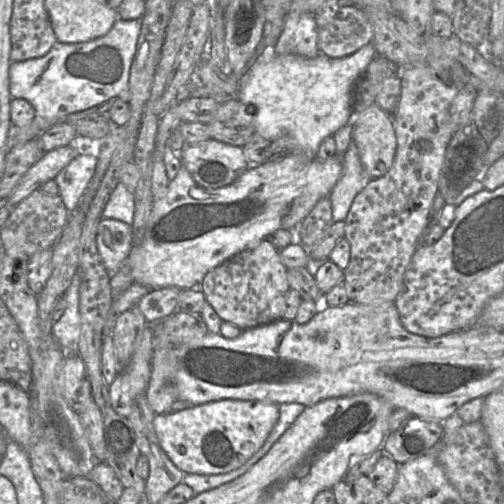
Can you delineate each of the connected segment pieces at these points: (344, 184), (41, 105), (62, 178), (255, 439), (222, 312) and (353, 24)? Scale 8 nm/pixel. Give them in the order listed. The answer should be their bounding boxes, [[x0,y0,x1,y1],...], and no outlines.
[[329,152,371,222],[9,18,141,119],[55,154,98,213],[153,399,279,475],[198,239,291,331],[318,5,373,59]]

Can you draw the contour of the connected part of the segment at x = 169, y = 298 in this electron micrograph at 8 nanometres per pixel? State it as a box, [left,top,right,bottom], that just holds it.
[137,287,183,325]

